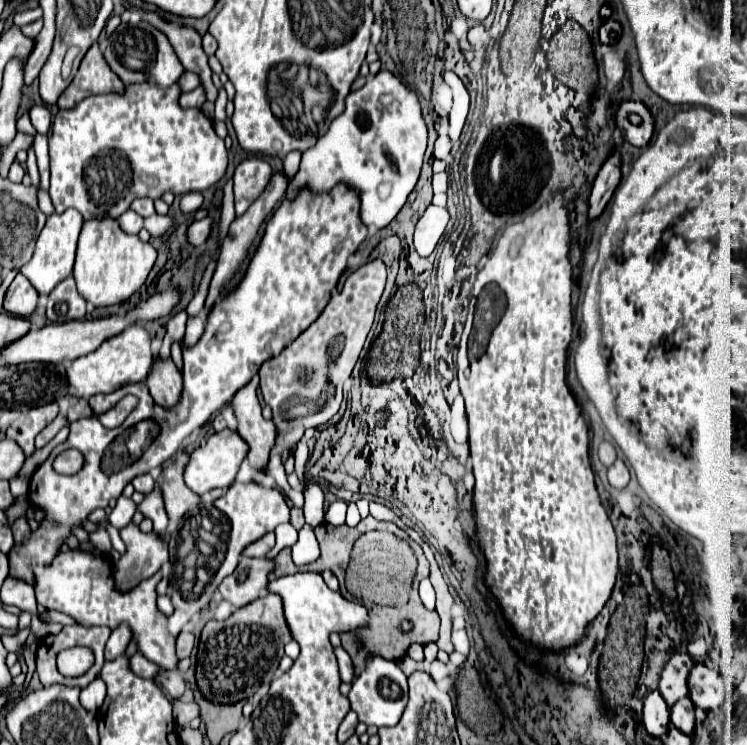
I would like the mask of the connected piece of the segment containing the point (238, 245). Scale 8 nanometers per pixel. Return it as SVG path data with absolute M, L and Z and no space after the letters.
M273 175L271 181L269 181L269 185L265 187L265 191L261 193L261 197L247 209L245 215L237 217L237 219L231 223L229 233L227 233L227 237L223 239L223 247L221 247L221 253L219 253L219 259L217 259L217 269L215 269L213 279L211 279L211 285L209 285L209 295L207 295L205 307L203 307L203 315L209 315L209 311L213 309L213 305L215 305L217 301L221 301L221 297L225 295L225 285L235 279L241 263L245 261L245 257L247 257L247 253L249 253L249 247L251 247L253 239L257 237L257 233L259 233L259 229L261 229L261 225L267 221L267 217L273 213L273 209L275 209L275 207L281 203L281 199L285 197L287 183L289 183L289 179L287 179L285 175Z

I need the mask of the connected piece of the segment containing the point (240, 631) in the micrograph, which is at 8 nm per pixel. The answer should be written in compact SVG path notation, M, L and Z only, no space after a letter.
M267 593L265 597L255 599L253 603L237 609L229 619L225 621L209 621L201 633L199 651L197 651L197 683L203 695L215 703L235 703L241 699L251 697L261 683L269 683L273 673L279 667L279 661L283 657L283 647L289 643L291 631L283 615L283 601L275 593Z

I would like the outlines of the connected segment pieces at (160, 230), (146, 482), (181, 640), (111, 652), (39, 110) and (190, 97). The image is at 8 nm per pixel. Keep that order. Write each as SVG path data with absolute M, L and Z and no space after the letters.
M151 215L145 219L145 229L151 233L151 237L163 237L173 225L175 219L171 215Z
M141 475L141 477L135 477L131 483L133 483L135 491L141 491L141 493L145 493L145 495L147 495L147 491L149 491L149 489L153 489L155 479L153 479L151 475Z
M181 631L177 637L177 655L185 659L191 655L193 647L195 647L195 635L191 631Z
M121 623L121 625L111 633L111 637L109 637L109 641L107 641L105 659L115 659L115 657L123 655L125 649L127 649L127 645L129 645L129 641L131 641L131 637L133 637L131 627L129 627L127 623Z
M35 105L35 107L31 107L29 115L31 115L31 123L33 123L33 127L37 129L37 133L47 135L47 133L49 133L49 127L51 127L49 107L47 107L47 105Z
M197 87L197 89L181 95L181 107L201 107L205 101L207 101L207 97L205 97L203 87Z

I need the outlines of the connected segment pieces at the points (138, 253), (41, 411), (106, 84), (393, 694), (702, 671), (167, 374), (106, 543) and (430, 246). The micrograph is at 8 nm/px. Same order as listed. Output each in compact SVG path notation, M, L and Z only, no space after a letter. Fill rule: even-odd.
M115 219L85 221L75 258L73 279L79 295L93 307L109 307L129 299L147 281L147 275L157 259L157 251L143 243L137 235L121 231ZM101 229L101 231L99 231Z
M57 403L33 407L25 411L9 429L7 439L13 439L19 443L19 447L25 451L25 455L31 455L35 451L35 437L57 417L59 407Z
M97 43L87 51L83 57L79 71L71 85L63 91L63 95L57 101L59 109L73 109L77 103L87 99L95 93L111 93L111 91L123 91L123 81L107 67Z
M373 657L369 659L367 669L353 681L353 687L349 691L349 701L351 709L359 715L359 721L363 721L365 725L393 727L399 723L407 707L407 677L393 661Z
M695 665L695 671L691 671L689 679L691 687L691 701L695 707L701 707L703 711L719 709L727 701L727 689L723 683L723 677L719 671L709 669L707 665Z
M155 359L151 375L147 377L147 387L157 405L173 409L179 405L183 395L183 377L171 359L169 361Z
M100 529L89 533L89 539L101 552L109 552L112 549L111 540L106 530Z
M431 205L423 217L417 221L415 227L415 249L421 257L429 257L433 249L437 247L439 239L443 237L449 223L449 211L447 207Z

